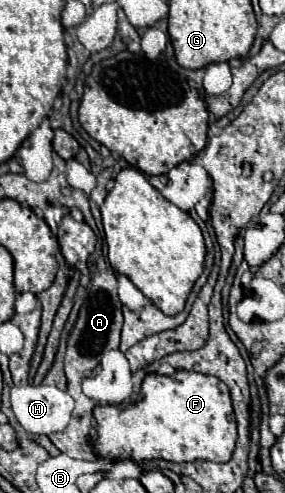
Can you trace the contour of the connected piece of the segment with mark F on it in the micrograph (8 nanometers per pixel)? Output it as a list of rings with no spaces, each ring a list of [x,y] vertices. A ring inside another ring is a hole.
[[[175,371],[171,377],[149,373],[143,379],[139,401],[127,405],[97,405],[93,409],[93,417],[97,421],[97,437],[89,439],[91,449],[99,459],[109,461],[165,459],[173,463],[187,463],[207,459],[215,463],[225,463],[231,459],[237,441],[237,423],[227,385],[213,375],[203,375],[195,371]]]

